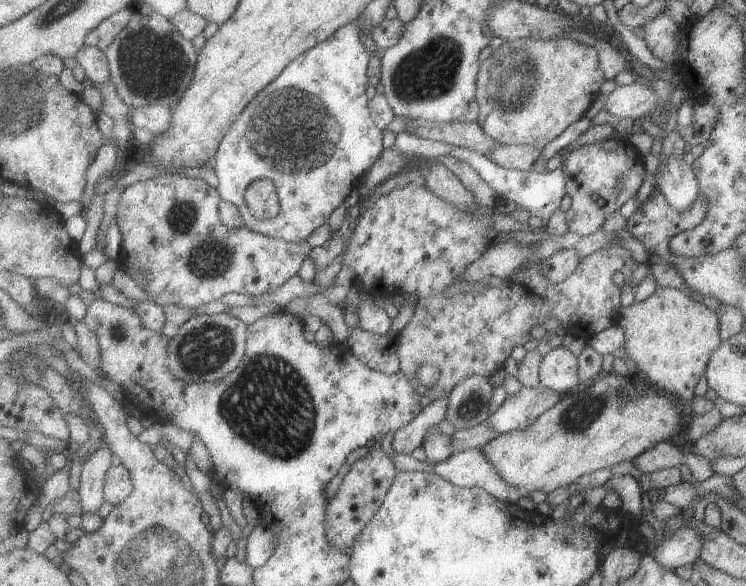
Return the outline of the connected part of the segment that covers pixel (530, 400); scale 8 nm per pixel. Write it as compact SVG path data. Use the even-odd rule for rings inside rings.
M538 384L534 388L522 386L516 394L508 394L506 400L491 414L489 422L498 434L524 430L534 424L538 417L548 412L566 394Z

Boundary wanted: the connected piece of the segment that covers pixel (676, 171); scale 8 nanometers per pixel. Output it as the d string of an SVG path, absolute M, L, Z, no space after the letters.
M670 156L662 166L658 166L654 179L672 208L680 212L688 210L701 192L694 170L684 156Z

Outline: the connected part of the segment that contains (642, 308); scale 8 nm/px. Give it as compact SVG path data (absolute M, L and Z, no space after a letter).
M660 286L646 300L622 306L618 320L618 325L625 332L624 348L635 371L642 371L651 384L684 401L692 401L694 398L694 390L705 375L710 354L723 342L719 324L716 311L707 308L703 302L692 299L691 294L677 288Z

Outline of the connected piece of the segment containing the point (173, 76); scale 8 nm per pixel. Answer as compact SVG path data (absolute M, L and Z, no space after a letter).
M132 4L132 7L138 10L138 16L132 18L130 26L105 50L111 64L112 78L131 108L154 105L174 108L188 94L196 78L201 52L193 40L184 38L171 18L160 14L152 6Z

